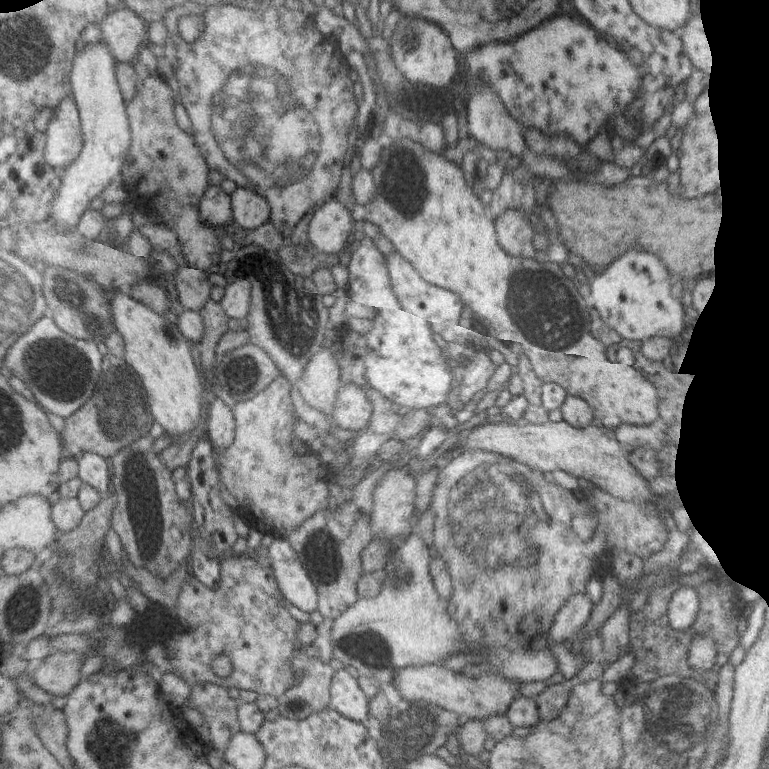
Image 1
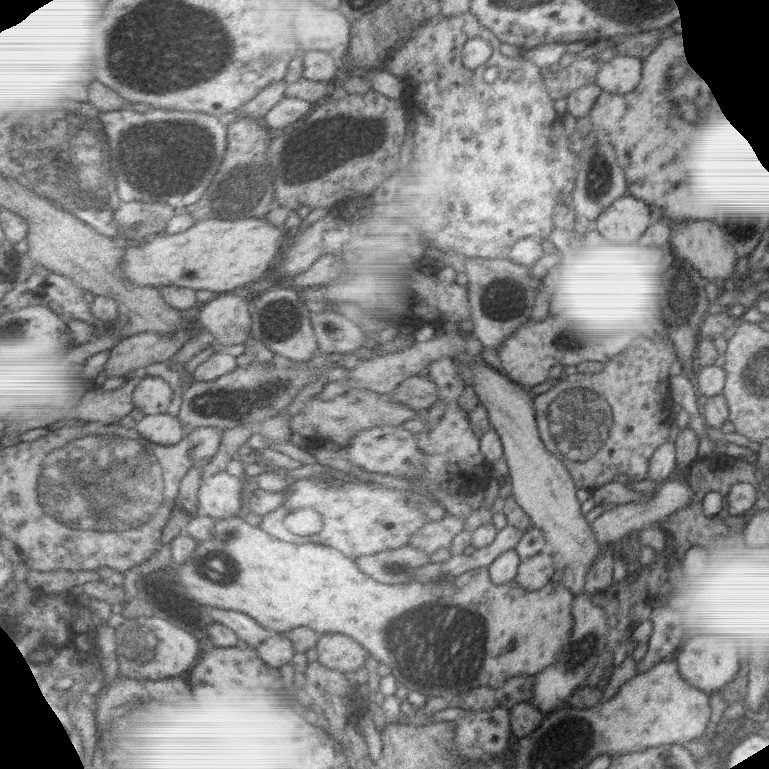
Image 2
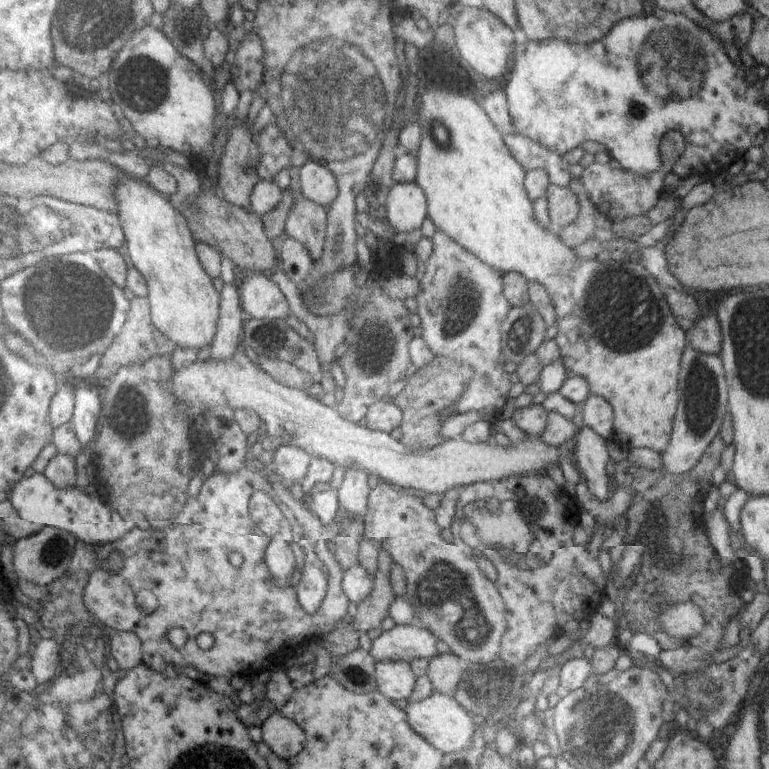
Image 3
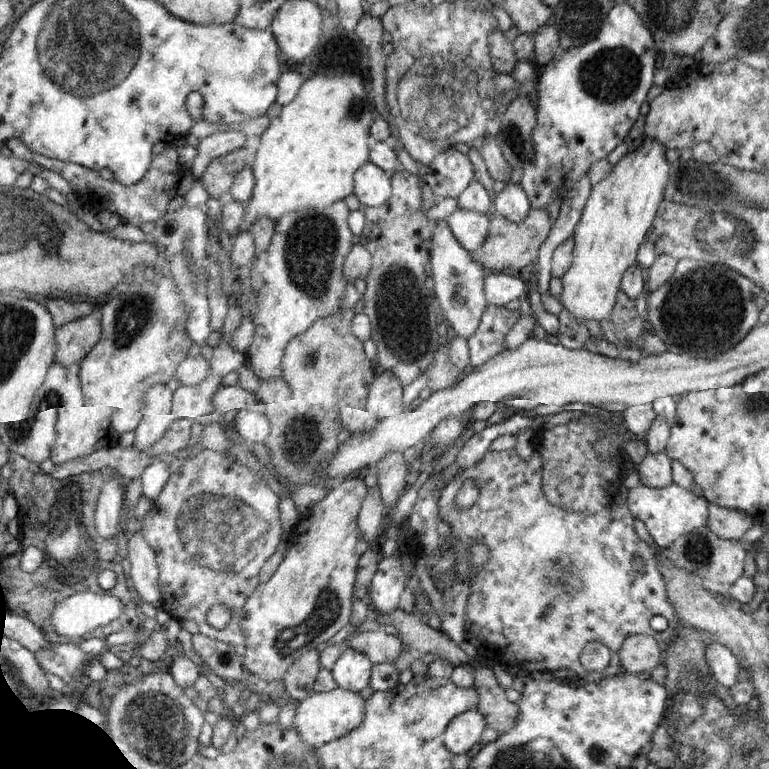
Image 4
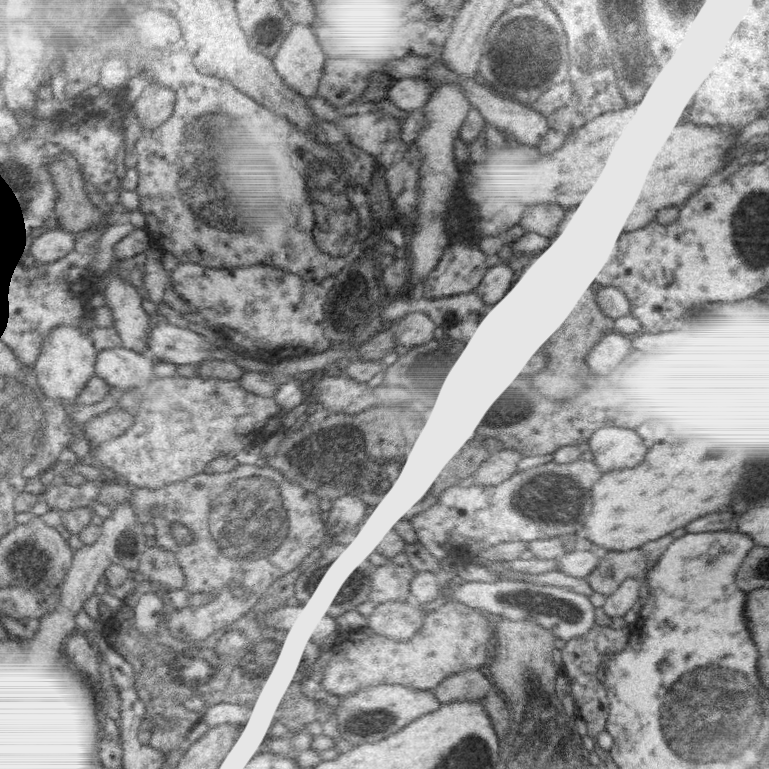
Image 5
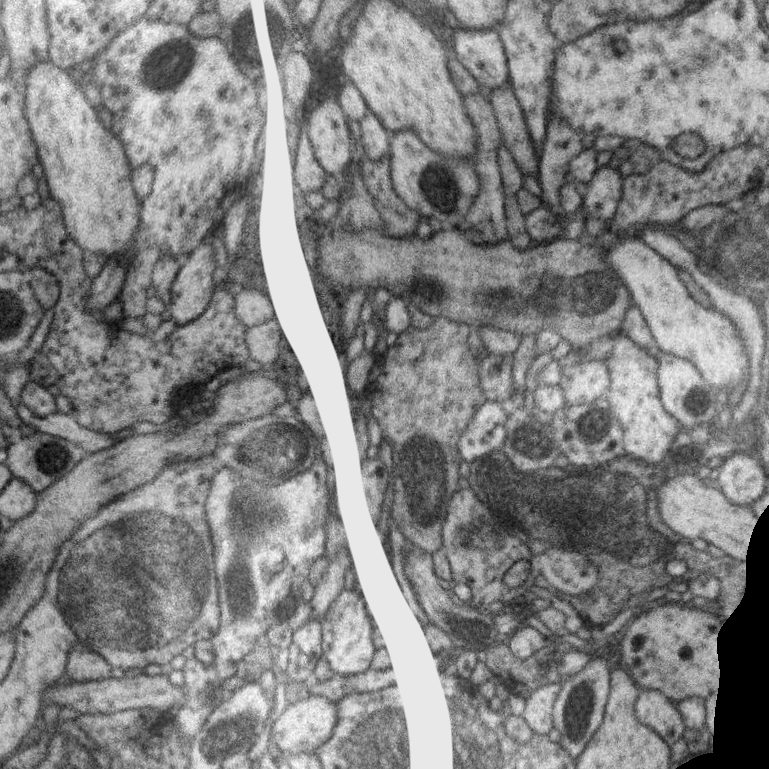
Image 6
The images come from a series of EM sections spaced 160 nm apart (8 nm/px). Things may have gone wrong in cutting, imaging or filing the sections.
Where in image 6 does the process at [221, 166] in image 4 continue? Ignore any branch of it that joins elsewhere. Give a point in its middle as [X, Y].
[512, 119]

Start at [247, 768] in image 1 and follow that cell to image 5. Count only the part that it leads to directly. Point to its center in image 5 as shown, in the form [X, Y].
[52, 245]

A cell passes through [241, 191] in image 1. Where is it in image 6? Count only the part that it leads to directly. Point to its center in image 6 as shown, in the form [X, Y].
[330, 135]

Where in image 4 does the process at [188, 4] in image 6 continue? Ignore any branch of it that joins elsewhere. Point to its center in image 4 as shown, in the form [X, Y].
[527, 14]

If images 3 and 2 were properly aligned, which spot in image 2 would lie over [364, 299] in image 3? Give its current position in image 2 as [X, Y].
[275, 423]

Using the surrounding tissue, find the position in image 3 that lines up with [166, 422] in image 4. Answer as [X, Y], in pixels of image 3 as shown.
[567, 420]

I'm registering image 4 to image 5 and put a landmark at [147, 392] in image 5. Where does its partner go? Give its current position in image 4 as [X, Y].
[327, 635]

